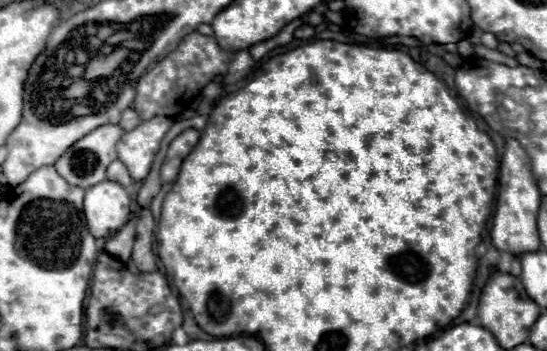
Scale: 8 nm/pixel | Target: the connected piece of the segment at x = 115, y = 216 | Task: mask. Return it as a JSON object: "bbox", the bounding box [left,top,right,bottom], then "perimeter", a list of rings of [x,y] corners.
{"bbox":[84,180,132,238],"perimeter":[[[104,180],[86,190],[84,216],[94,238],[108,238],[116,234],[132,216],[132,200],[118,184]]]}

